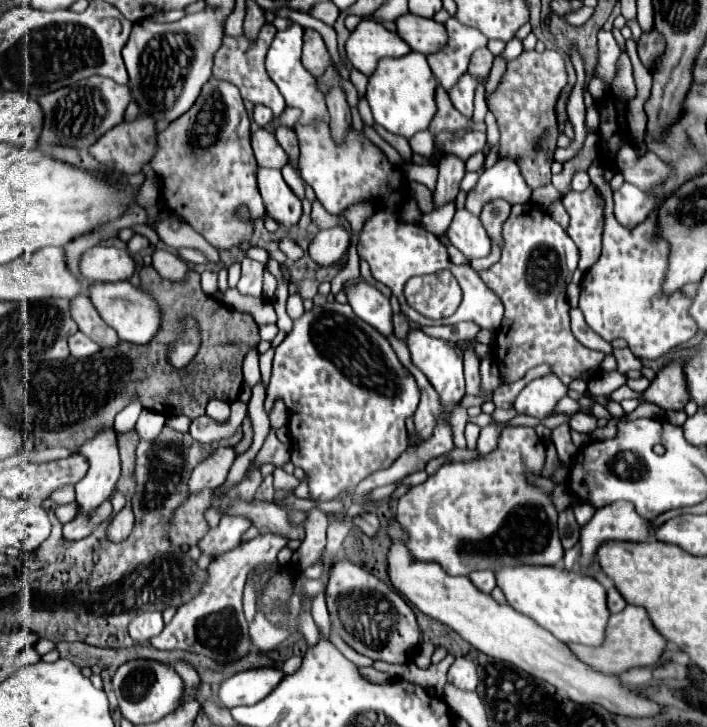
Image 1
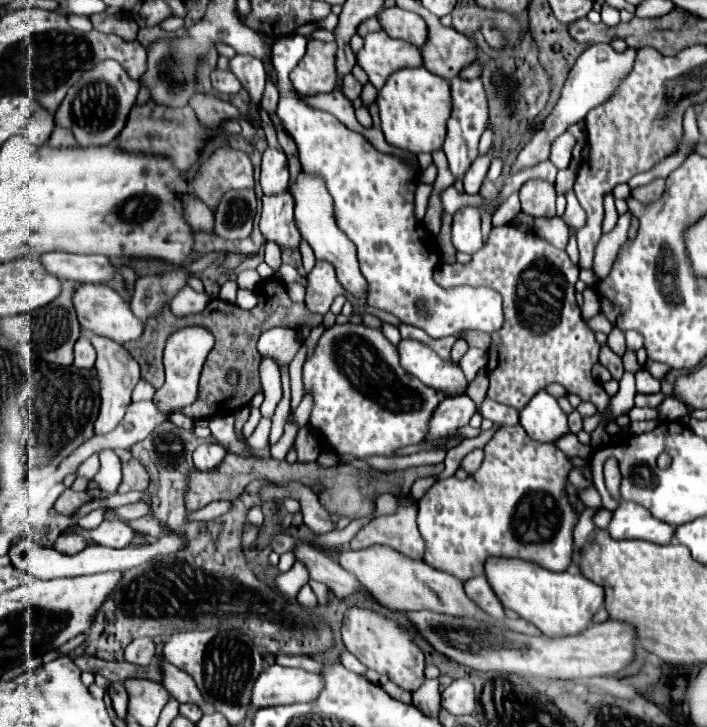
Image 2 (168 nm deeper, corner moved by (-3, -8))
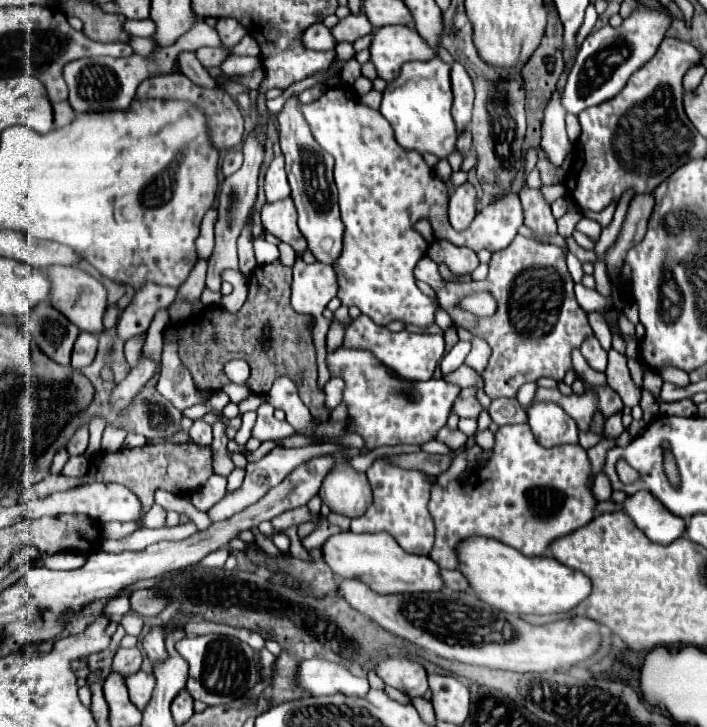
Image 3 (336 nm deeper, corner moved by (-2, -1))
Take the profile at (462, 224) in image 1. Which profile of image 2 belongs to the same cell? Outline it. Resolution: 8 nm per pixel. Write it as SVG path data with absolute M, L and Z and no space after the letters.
M466 206L454 214L452 244L458 252L466 254L474 254L484 246L484 238L480 232L480 214L476 208Z

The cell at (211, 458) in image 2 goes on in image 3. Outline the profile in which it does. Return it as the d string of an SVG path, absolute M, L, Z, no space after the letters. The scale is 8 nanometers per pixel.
M195 419L195 421L193 421L193 425L191 425L191 429L189 429L189 435L193 437L195 443L205 445L205 447L209 447L209 445L211 445L211 439L213 439L213 435L211 435L211 425L205 423L203 419Z

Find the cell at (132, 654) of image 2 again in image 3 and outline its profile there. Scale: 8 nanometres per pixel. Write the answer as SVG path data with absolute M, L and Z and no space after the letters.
M137 647L133 649L117 649L113 657L113 673L119 673L121 677L129 677L141 669L141 651Z

